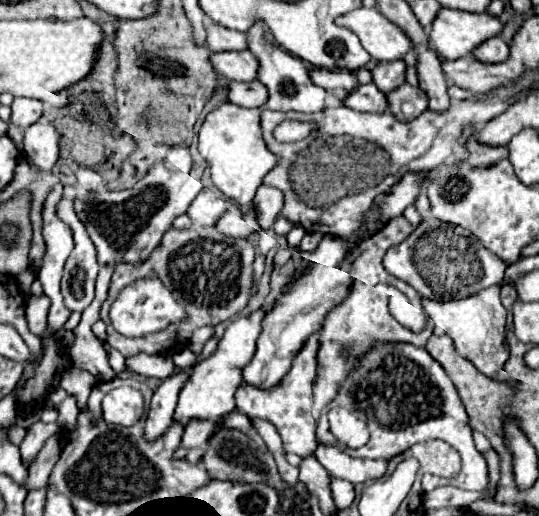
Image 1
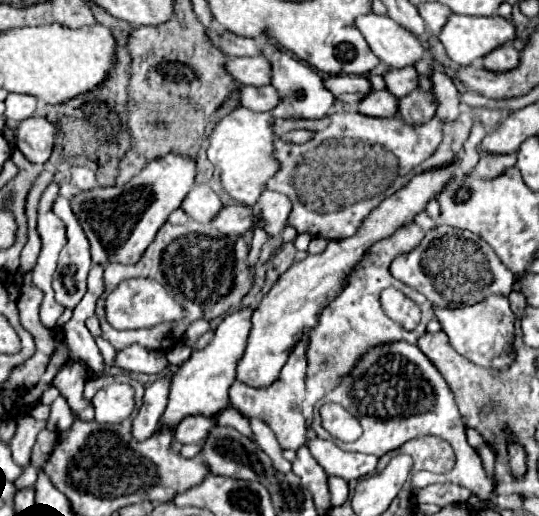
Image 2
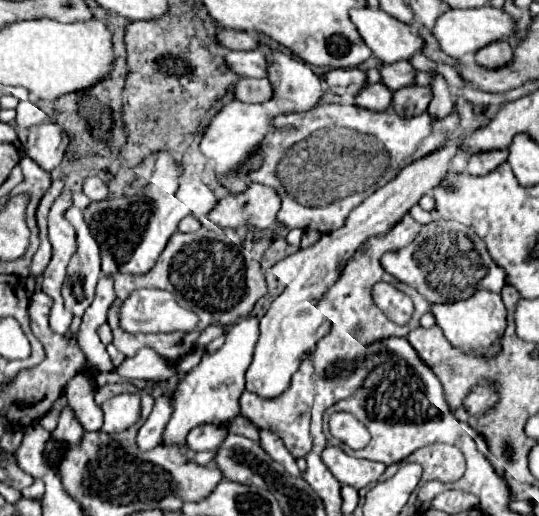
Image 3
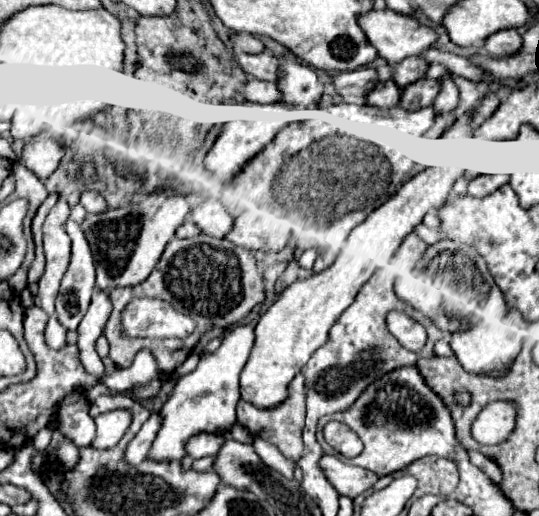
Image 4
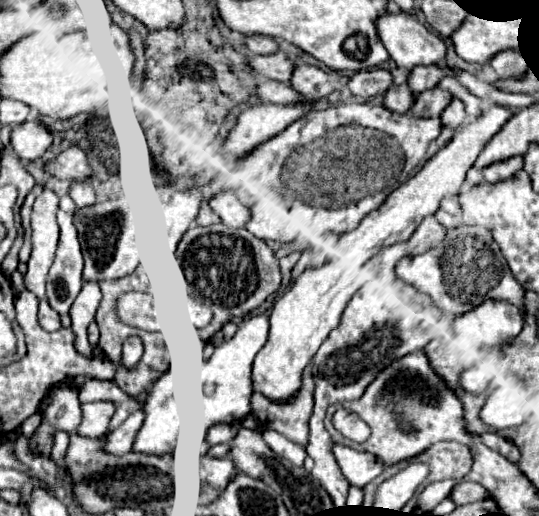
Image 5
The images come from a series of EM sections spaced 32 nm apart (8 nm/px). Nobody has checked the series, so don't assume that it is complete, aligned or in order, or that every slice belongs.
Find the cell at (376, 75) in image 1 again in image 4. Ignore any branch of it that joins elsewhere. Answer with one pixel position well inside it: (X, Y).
(412, 70)

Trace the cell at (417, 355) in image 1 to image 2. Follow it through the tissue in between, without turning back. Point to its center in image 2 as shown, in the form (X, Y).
(397, 395)

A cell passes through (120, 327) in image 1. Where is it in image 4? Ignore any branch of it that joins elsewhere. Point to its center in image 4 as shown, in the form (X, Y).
(145, 319)

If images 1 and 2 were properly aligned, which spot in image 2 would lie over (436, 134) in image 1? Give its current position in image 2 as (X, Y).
(444, 139)

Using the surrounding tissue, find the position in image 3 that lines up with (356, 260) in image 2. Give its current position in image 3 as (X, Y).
(347, 253)

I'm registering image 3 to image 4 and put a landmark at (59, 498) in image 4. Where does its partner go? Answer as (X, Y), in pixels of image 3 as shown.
(66, 483)

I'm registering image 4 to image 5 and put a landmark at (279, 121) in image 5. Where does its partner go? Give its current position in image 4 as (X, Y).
(267, 129)

